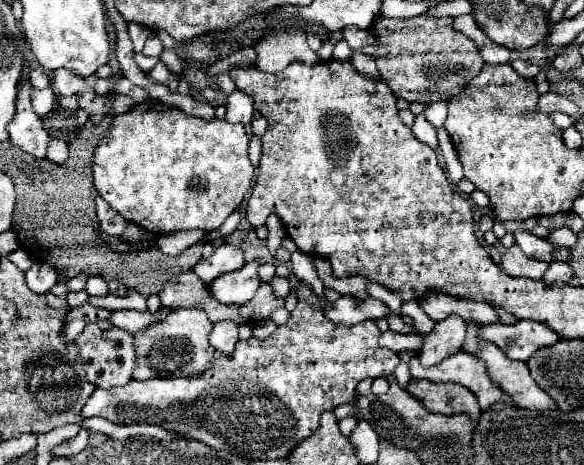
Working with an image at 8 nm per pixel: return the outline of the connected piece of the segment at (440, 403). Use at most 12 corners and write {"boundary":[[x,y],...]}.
{"boundary":[[411,380],[407,392],[429,412],[467,414],[479,422],[479,402],[461,384]]}

